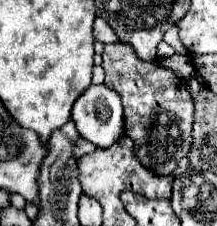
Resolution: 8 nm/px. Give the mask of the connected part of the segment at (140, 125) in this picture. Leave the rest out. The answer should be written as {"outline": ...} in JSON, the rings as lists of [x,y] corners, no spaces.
{"outline":[[[107,44],[103,50],[105,84],[121,94],[125,108],[125,134],[135,142],[135,154],[143,166],[167,176],[175,170],[179,158],[189,152],[193,100],[183,78],[155,62],[137,58],[131,44]]]}

